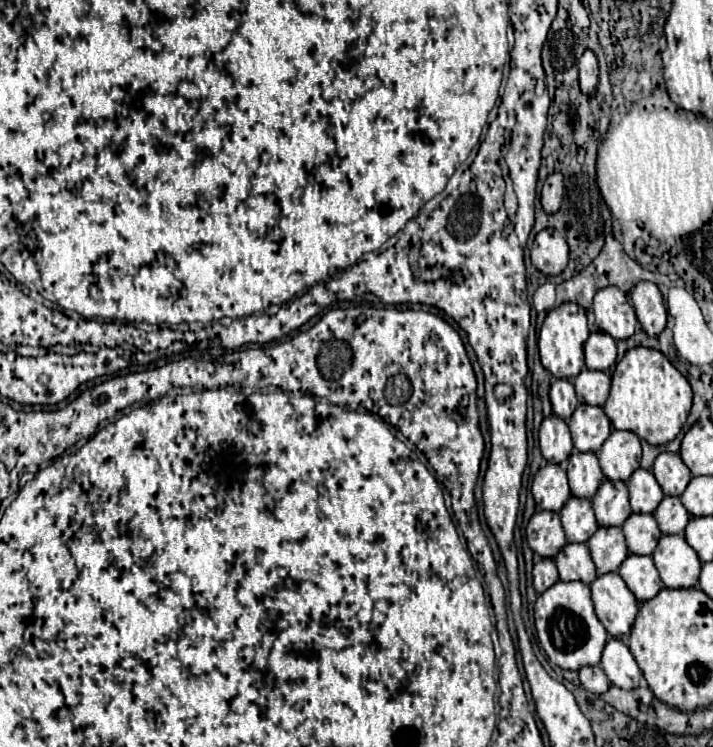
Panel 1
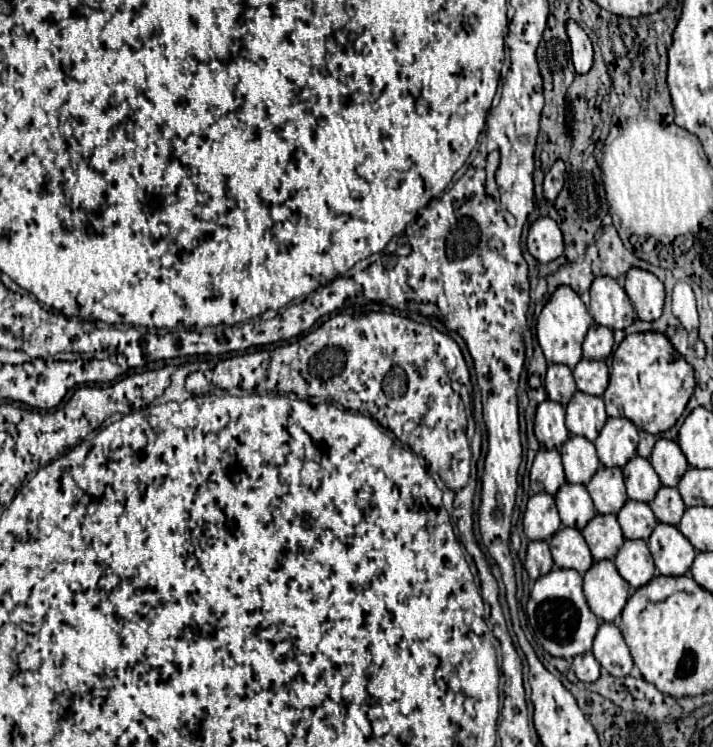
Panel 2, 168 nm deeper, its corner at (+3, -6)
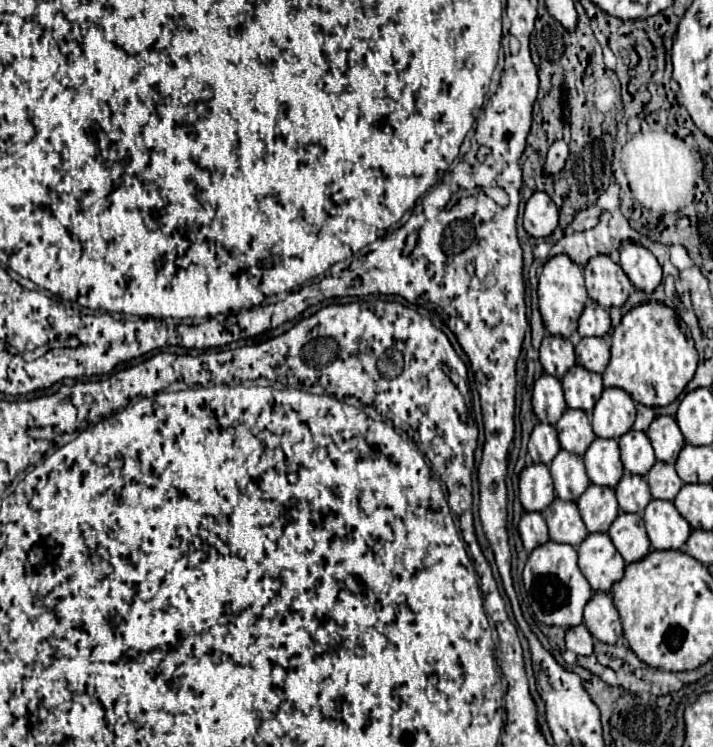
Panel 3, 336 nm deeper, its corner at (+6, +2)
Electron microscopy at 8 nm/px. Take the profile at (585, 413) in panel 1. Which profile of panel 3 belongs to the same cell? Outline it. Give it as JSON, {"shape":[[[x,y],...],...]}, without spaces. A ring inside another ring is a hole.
{"shape":[[[575,364],[563,378],[563,390],[565,390],[565,400],[569,408],[581,408],[587,414],[593,410],[595,402],[599,400],[603,392],[603,382],[601,374],[589,372],[587,368],[581,368]]]}

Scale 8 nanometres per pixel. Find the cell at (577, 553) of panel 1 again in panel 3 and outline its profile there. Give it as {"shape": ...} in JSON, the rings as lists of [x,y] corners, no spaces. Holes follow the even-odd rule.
{"shape":[[[555,498],[553,504],[543,510],[543,516],[549,526],[549,538],[555,542],[571,544],[573,548],[577,548],[589,534],[575,502]]]}

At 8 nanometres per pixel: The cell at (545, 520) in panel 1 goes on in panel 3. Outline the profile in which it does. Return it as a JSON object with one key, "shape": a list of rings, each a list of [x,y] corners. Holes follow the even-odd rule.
{"shape":[[[533,462],[519,474],[519,498],[525,510],[543,512],[555,498],[549,466]]]}

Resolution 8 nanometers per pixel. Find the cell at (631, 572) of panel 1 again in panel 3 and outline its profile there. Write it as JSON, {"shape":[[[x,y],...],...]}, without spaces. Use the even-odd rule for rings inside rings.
{"shape":[[[619,512],[617,520],[613,520],[607,534],[611,536],[615,548],[619,550],[619,554],[627,564],[641,560],[651,550],[651,544],[643,526],[643,518],[639,514]]]}

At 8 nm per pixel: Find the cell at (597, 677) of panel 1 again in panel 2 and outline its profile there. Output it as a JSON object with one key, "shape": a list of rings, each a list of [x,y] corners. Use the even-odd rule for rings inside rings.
{"shape":[[[592,654],[576,656],[572,662],[572,670],[576,672],[576,678],[586,684],[596,682],[600,678],[600,664],[596,662],[596,658]]]}

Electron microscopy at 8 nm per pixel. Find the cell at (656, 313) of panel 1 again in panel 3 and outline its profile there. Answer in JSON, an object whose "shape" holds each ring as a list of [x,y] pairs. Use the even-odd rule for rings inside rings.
{"shape":[[[625,240],[625,244],[621,244],[619,252],[621,252],[619,264],[625,270],[625,274],[629,276],[629,280],[639,290],[653,292],[663,278],[661,264],[657,262],[657,258],[647,248],[643,248],[641,244],[635,244],[631,240]]]}

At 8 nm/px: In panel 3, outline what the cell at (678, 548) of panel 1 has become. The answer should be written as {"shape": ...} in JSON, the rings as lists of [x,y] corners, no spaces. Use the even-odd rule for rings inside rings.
{"shape":[[[651,500],[645,506],[643,522],[655,550],[679,550],[691,532],[689,522],[669,500]]]}

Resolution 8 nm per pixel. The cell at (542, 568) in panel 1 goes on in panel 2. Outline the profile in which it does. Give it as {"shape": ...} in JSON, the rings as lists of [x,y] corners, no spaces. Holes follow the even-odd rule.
{"shape":[[[530,542],[528,544],[524,568],[532,580],[538,580],[540,576],[544,576],[544,572],[550,572],[554,568],[554,562],[552,562],[546,542]]]}

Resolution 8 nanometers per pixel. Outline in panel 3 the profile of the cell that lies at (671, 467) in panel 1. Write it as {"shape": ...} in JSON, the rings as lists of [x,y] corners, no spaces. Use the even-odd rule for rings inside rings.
{"shape":[[[657,416],[651,422],[647,436],[651,438],[657,460],[667,462],[667,464],[675,464],[677,454],[685,446],[685,438],[681,436],[681,430],[677,428],[675,418],[673,416]]]}

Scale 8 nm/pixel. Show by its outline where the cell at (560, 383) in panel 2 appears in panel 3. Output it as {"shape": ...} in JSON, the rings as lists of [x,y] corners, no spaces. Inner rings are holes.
{"shape":[[[545,336],[541,342],[541,364],[547,374],[563,378],[563,374],[575,366],[573,342],[563,336]]]}

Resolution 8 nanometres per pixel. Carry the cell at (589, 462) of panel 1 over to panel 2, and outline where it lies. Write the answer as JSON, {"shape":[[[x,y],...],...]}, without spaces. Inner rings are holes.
{"shape":[[[570,436],[570,440],[562,444],[560,454],[568,484],[588,484],[600,466],[594,444],[580,436]]]}

